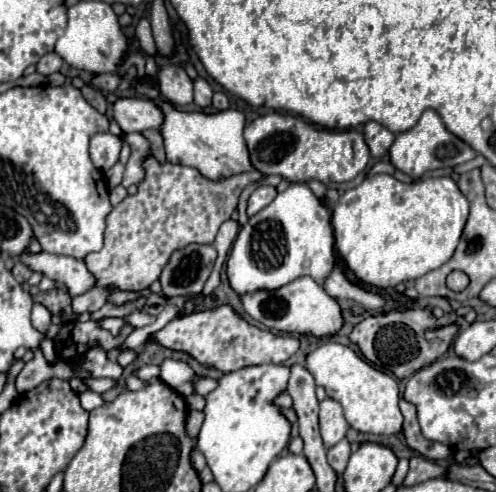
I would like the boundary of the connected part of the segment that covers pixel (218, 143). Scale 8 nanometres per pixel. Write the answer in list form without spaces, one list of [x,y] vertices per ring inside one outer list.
[[[158,101],[160,109],[164,109],[164,125],[160,133],[164,137],[166,157],[170,163],[188,165],[198,169],[208,179],[230,177],[236,173],[252,171],[252,163],[248,159],[248,149],[244,145],[244,115],[236,109],[226,109],[220,113],[184,113],[176,111],[170,103]]]

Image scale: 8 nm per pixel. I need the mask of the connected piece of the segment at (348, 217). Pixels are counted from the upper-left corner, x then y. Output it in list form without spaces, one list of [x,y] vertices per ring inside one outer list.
[[[380,173],[338,199],[332,211],[334,247],[358,281],[380,289],[396,287],[444,265],[458,245],[466,219],[468,201],[452,177],[406,185]]]

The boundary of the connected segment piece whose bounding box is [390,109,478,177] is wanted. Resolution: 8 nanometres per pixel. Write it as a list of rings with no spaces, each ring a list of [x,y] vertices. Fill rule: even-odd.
[[[426,109],[420,117],[420,121],[410,129],[404,131],[400,135],[396,135],[394,145],[390,147],[390,161],[396,169],[404,171],[406,175],[412,177],[420,177],[426,171],[434,171],[434,169],[442,169],[442,167],[456,167],[462,165],[470,159],[474,159],[478,153],[464,143],[460,137],[456,137],[454,133],[450,133],[444,125],[444,121],[440,119],[440,115],[432,109]]]

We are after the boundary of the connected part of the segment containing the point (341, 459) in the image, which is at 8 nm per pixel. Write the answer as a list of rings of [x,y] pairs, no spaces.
[[[342,439],[332,449],[328,449],[328,463],[336,473],[344,473],[346,465],[348,465],[348,459],[350,459],[350,443],[348,443],[348,439]]]

